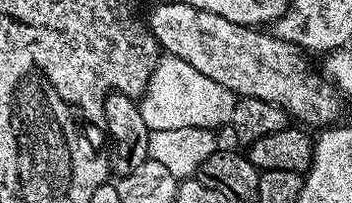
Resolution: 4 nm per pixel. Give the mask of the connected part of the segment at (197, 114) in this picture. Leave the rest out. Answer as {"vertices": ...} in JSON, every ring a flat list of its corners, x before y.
{"vertices":[[163,54,159,56,149,85,138,104,141,117,150,131,186,128,208,128,214,131,230,123,237,100,230,90,217,85,210,77,204,77,180,57]]}

